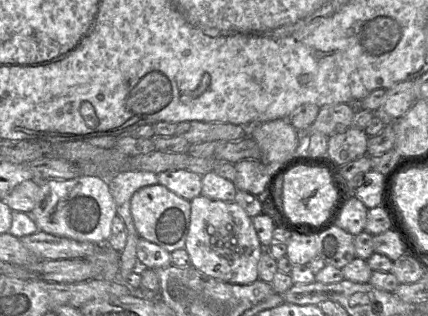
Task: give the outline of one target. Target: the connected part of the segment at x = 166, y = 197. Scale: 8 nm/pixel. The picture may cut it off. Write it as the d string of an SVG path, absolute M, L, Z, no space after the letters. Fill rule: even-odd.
M159 183L135 191L130 200L134 226L141 238L169 253L185 247L190 223L190 202Z

